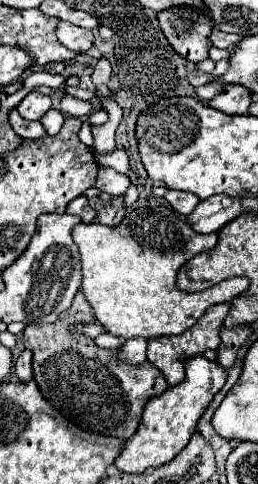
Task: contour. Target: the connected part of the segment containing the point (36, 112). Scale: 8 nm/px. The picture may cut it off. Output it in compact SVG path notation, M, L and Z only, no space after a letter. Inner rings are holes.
M29 92L21 104L17 106L19 114L27 120L41 120L41 116L51 108L51 98L45 94L37 94L37 92Z

